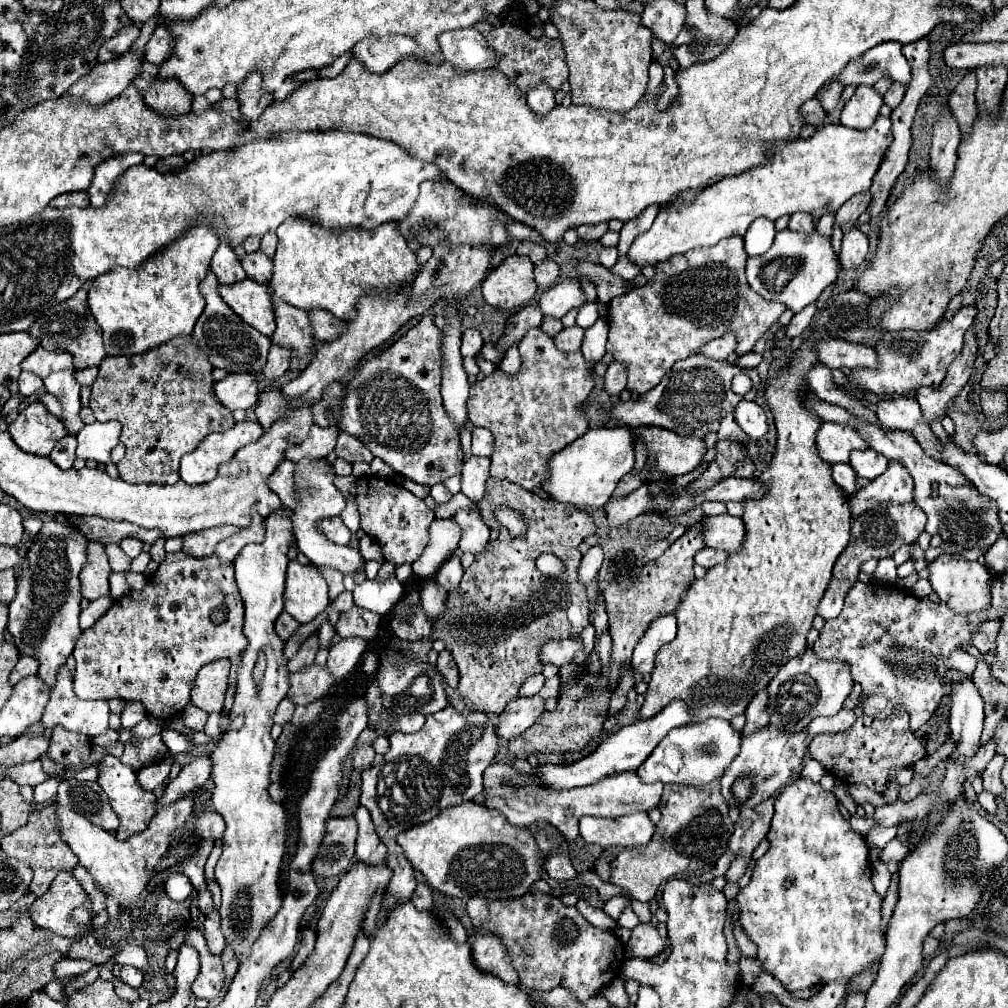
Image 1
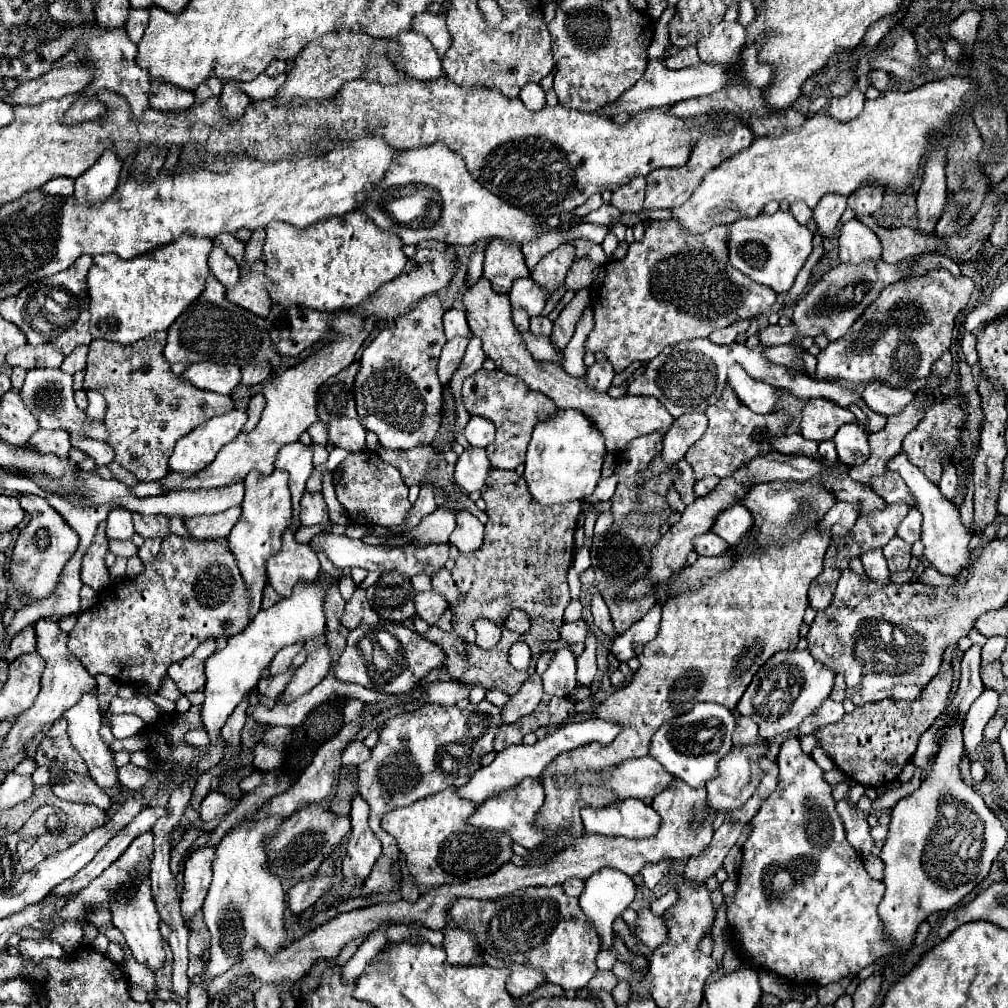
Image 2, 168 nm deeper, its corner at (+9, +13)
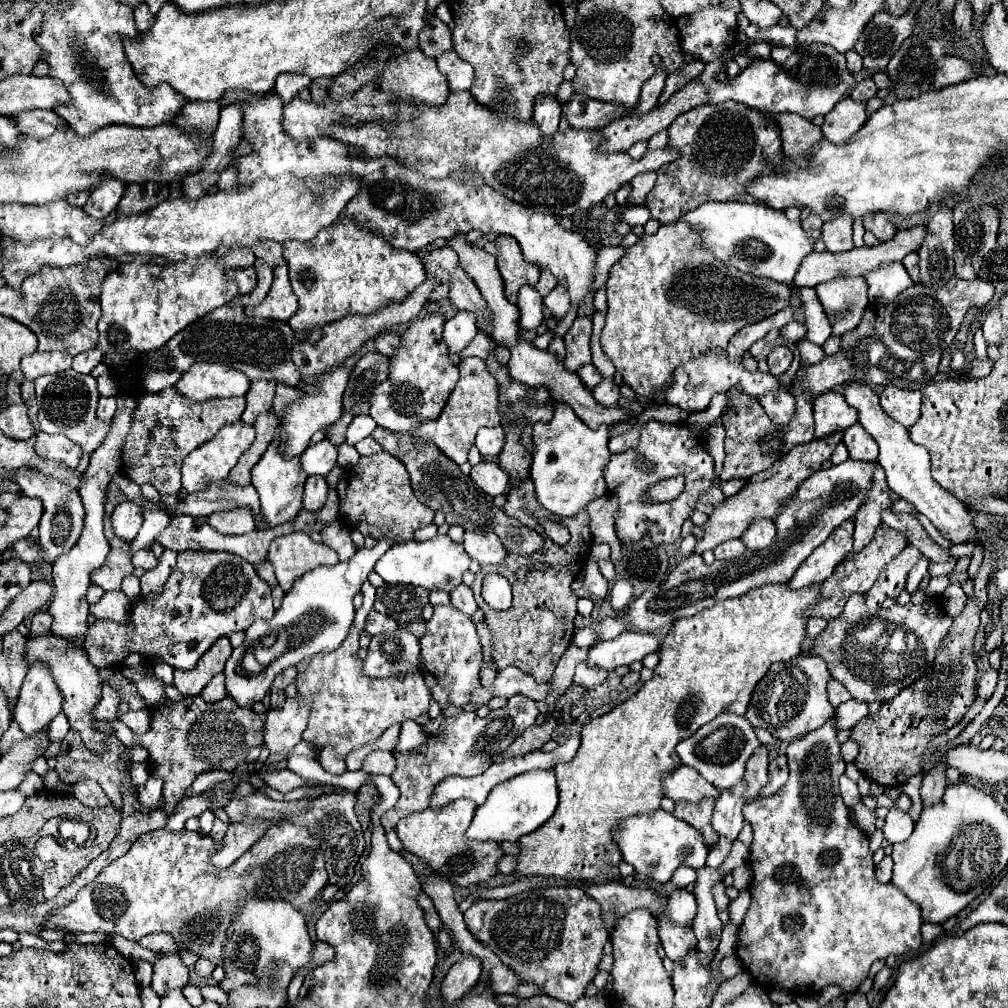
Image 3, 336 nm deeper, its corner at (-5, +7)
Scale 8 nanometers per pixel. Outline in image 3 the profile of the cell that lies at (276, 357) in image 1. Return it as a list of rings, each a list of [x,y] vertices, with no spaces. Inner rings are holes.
[[[257,380],[257,382],[251,382],[251,388],[247,392],[247,408],[241,416],[241,422],[245,424],[253,424],[255,418],[263,412],[267,412],[273,404],[273,396],[275,396],[275,386],[277,382],[275,380]]]

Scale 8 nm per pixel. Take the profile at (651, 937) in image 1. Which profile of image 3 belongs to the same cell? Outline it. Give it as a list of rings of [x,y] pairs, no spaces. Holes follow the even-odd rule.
[[[659,920],[659,936],[667,958],[671,958],[673,962],[683,960],[689,954],[689,950],[693,950],[697,944],[691,928],[671,924],[669,920]]]

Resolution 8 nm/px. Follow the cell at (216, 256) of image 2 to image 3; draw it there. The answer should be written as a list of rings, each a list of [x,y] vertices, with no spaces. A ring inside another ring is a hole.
[[[255,266],[243,268],[243,270],[231,270],[231,272],[227,272],[227,278],[237,282],[239,294],[247,294],[247,292],[251,292],[251,290],[255,288],[255,284],[257,284],[257,270],[255,270]]]

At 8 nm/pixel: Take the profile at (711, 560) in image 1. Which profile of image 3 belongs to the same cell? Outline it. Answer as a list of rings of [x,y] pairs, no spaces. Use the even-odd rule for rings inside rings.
[[[727,540],[715,548],[715,560],[735,560],[745,552],[745,544],[741,540]]]

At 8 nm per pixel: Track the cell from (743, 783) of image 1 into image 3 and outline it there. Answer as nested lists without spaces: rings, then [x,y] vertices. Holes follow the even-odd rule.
[[[743,782],[737,784],[735,788],[721,792],[715,810],[713,810],[713,828],[719,836],[729,838],[731,842],[737,840],[745,820],[743,820],[743,806],[747,802],[743,800]]]

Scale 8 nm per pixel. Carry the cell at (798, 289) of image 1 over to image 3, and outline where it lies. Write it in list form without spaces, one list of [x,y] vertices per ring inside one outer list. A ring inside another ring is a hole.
[[[709,200],[699,208],[685,212],[679,220],[687,222],[695,232],[699,232],[701,246],[713,252],[725,264],[777,282],[791,284],[801,260],[813,252],[813,238],[801,228],[801,222],[793,222],[785,216],[785,212],[767,208],[765,204]]]

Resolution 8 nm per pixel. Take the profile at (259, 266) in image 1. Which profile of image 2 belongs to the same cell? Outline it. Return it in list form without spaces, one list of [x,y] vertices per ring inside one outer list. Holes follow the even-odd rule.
[[[219,234],[215,238],[215,242],[221,244],[225,248],[225,252],[237,260],[237,264],[243,262],[243,258],[245,258],[245,244],[239,242],[233,234]]]

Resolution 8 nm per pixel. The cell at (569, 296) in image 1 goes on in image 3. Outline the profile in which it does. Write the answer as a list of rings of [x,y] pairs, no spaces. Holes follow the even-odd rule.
[[[531,286],[519,288],[517,298],[519,308],[519,328],[521,330],[535,330],[543,322],[543,298]]]

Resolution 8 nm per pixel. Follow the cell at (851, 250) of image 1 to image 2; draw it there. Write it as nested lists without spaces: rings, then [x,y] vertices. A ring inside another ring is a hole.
[[[849,220],[839,230],[839,258],[845,264],[861,264],[881,258],[881,244],[875,232],[857,220]]]

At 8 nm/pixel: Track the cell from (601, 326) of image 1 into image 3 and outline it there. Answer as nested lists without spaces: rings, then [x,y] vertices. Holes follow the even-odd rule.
[[[587,364],[587,366],[579,368],[579,370],[577,370],[577,376],[581,378],[581,382],[583,382],[589,390],[593,390],[593,388],[601,382],[601,374],[597,372],[597,368],[595,368],[593,364]]]

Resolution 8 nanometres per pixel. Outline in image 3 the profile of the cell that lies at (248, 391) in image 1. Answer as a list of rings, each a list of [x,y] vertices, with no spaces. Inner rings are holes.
[[[199,362],[191,370],[183,372],[175,390],[187,400],[203,402],[209,398],[231,398],[245,396],[249,390],[249,380],[243,372],[233,370],[219,362]]]

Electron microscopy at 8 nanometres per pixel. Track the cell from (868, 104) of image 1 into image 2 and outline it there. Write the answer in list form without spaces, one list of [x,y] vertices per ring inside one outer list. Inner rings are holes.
[[[853,86],[847,96],[831,98],[827,112],[831,118],[835,118],[839,122],[847,122],[847,120],[853,120],[859,116],[859,112],[863,110],[863,104],[865,104],[865,94],[857,86]]]

